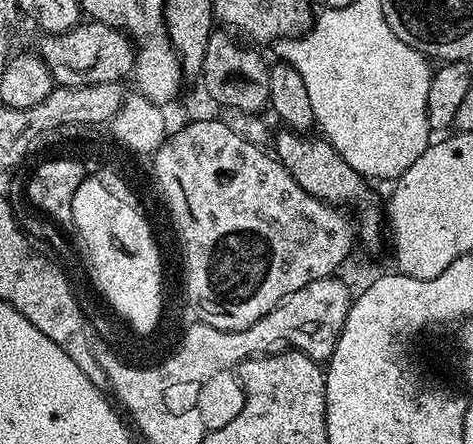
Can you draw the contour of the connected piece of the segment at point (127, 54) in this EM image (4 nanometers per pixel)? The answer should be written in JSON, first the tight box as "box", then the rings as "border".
{"box":[37,21,135,89],"border":[[[83,21],[71,31],[43,37],[37,55],[49,69],[52,80],[61,87],[98,89],[117,82],[122,75],[130,76],[135,65],[132,40],[115,27],[94,21]]]}

